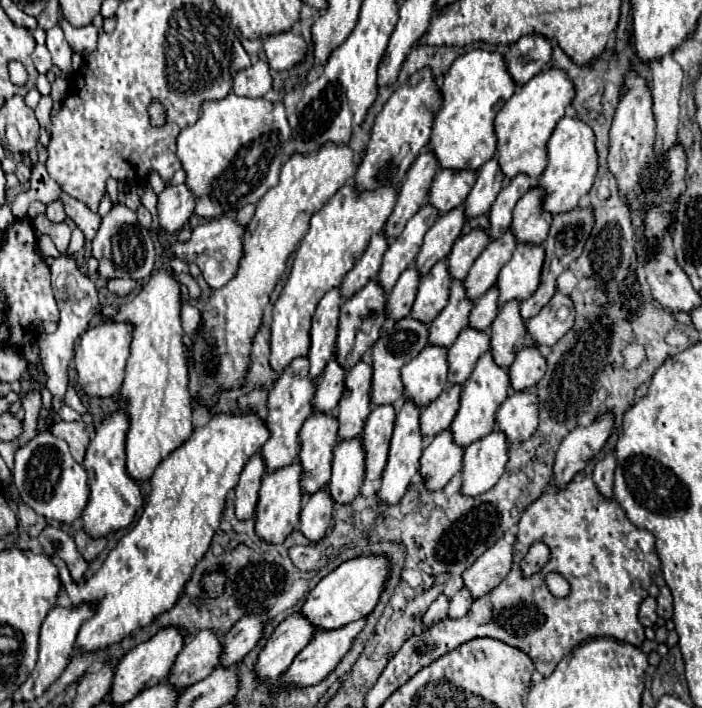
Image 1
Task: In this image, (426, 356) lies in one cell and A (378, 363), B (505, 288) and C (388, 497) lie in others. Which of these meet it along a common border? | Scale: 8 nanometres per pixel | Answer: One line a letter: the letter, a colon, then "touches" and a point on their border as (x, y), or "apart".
A: touches (406, 364)
B: apart
C: touches (412, 402)

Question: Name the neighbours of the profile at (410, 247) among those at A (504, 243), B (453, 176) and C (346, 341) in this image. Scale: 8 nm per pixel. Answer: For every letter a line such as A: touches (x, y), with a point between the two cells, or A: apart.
A: apart
B: touches (435, 207)
C: touches (382, 286)

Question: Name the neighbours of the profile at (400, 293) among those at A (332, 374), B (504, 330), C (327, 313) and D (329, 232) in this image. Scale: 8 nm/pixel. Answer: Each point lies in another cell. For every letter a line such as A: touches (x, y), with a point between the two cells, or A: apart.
A: apart
B: apart
C: apart
D: apart

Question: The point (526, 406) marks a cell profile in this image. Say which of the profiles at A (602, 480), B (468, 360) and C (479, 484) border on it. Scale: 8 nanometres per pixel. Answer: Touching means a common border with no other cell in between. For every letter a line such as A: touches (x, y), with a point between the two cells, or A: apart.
A: apart
B: apart
C: touches (503, 434)

